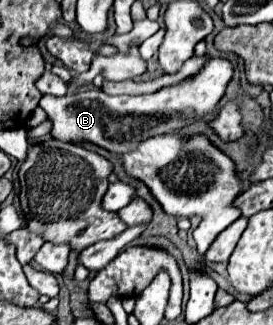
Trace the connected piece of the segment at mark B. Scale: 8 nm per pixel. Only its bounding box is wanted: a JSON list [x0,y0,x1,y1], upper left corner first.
[39,59,233,153]

